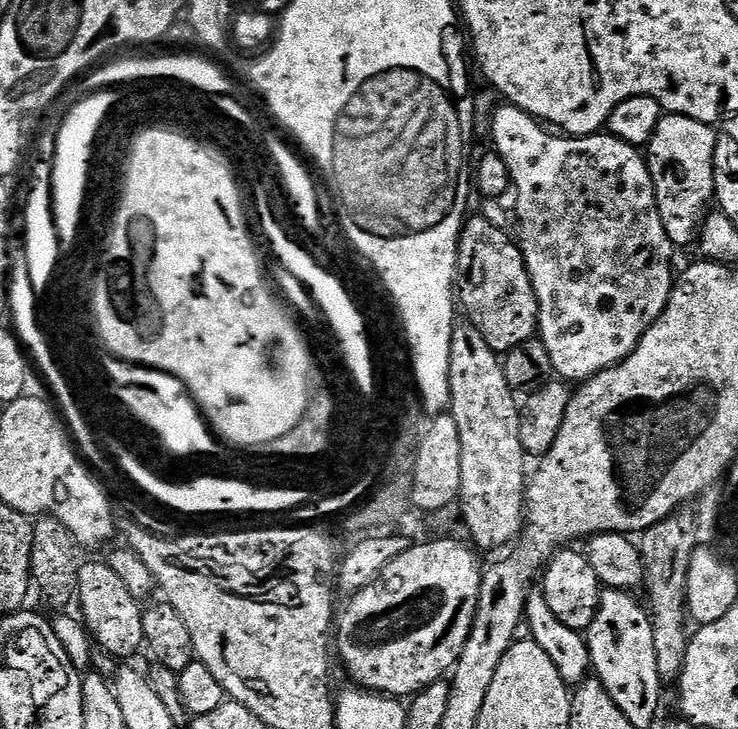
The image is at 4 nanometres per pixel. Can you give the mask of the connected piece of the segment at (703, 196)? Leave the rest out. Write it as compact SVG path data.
M661 115L658 126L646 146L646 159L662 226L677 249L697 243L706 219L704 207L716 195L716 134L717 129L694 118Z

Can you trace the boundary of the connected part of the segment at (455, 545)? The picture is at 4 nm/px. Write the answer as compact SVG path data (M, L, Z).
M429 539L429 544L413 543L411 548L402 554L398 554L386 567L381 569L380 575L372 584L367 585L351 597L348 609L344 613L339 613L338 623L334 628L334 648L340 651L340 660L344 663L344 668L348 671L348 676L353 685L363 688L369 692L391 696L393 698L411 698L416 693L422 691L426 686L433 684L435 680L443 680L456 667L458 658L462 654L462 646L466 646L466 638L470 638L470 630L474 626L474 618L478 610L478 598L480 597L480 577L482 567L476 561L477 553L467 544L459 544L459 539Z

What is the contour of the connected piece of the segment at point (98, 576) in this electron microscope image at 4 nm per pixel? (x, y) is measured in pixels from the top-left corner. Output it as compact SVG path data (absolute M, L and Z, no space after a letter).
M107 562L81 563L78 574L78 605L84 611L82 623L92 637L95 647L101 648L113 658L132 656L145 643L143 634L143 611L141 601L126 590L118 574L110 570Z

